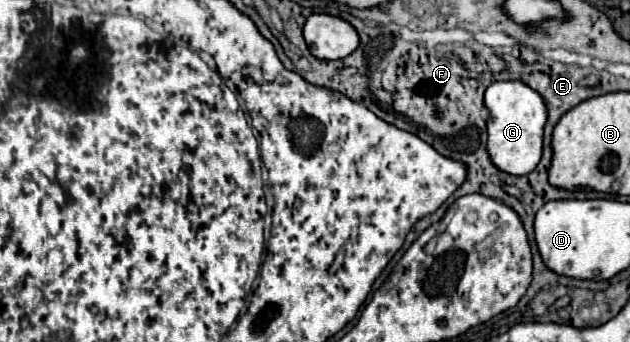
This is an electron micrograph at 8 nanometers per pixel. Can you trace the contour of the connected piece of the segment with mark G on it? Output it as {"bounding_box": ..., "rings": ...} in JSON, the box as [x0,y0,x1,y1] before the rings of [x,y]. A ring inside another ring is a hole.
{"bounding_box":[484,82,546,176],"rings":[[[492,82],[484,92],[484,106],[490,116],[486,120],[488,142],[486,150],[498,170],[514,176],[524,176],[536,168],[542,156],[542,128],[546,124],[546,106],[538,92],[524,82]]]}

